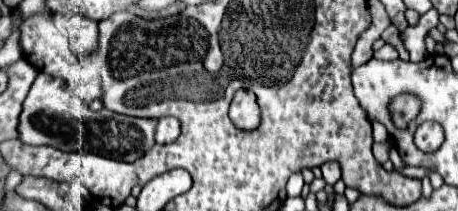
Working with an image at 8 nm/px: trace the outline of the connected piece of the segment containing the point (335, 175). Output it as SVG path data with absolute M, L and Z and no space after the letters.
M328 161L328 163L324 163L322 167L322 177L324 177L324 181L326 183L330 183L330 185L334 185L338 179L340 179L340 165L336 165L334 161Z

